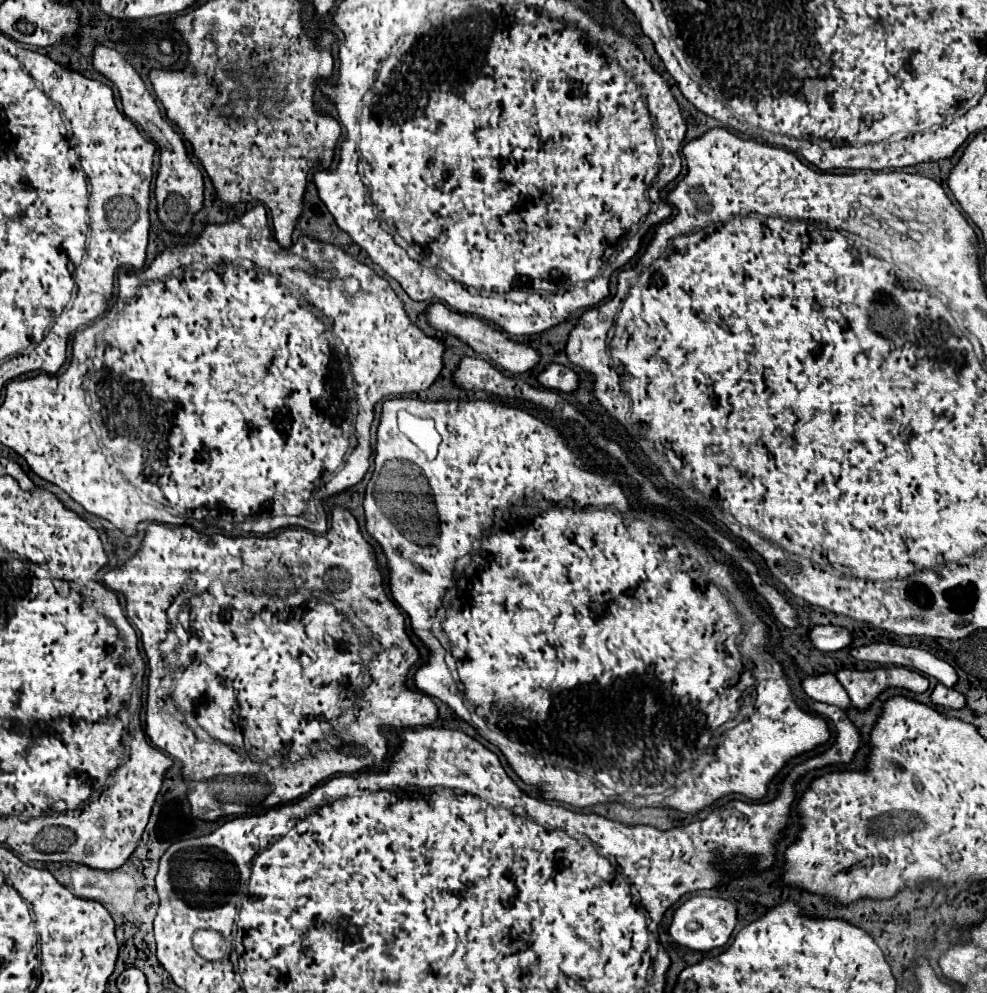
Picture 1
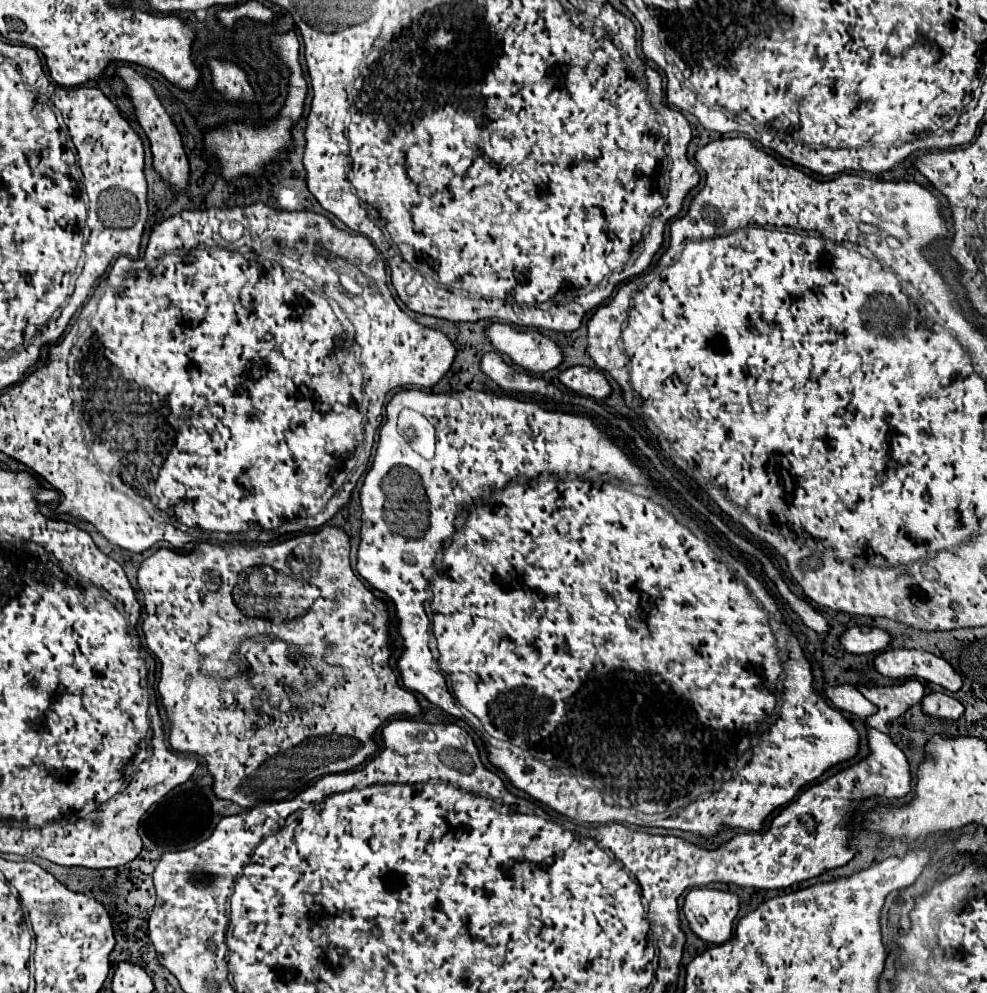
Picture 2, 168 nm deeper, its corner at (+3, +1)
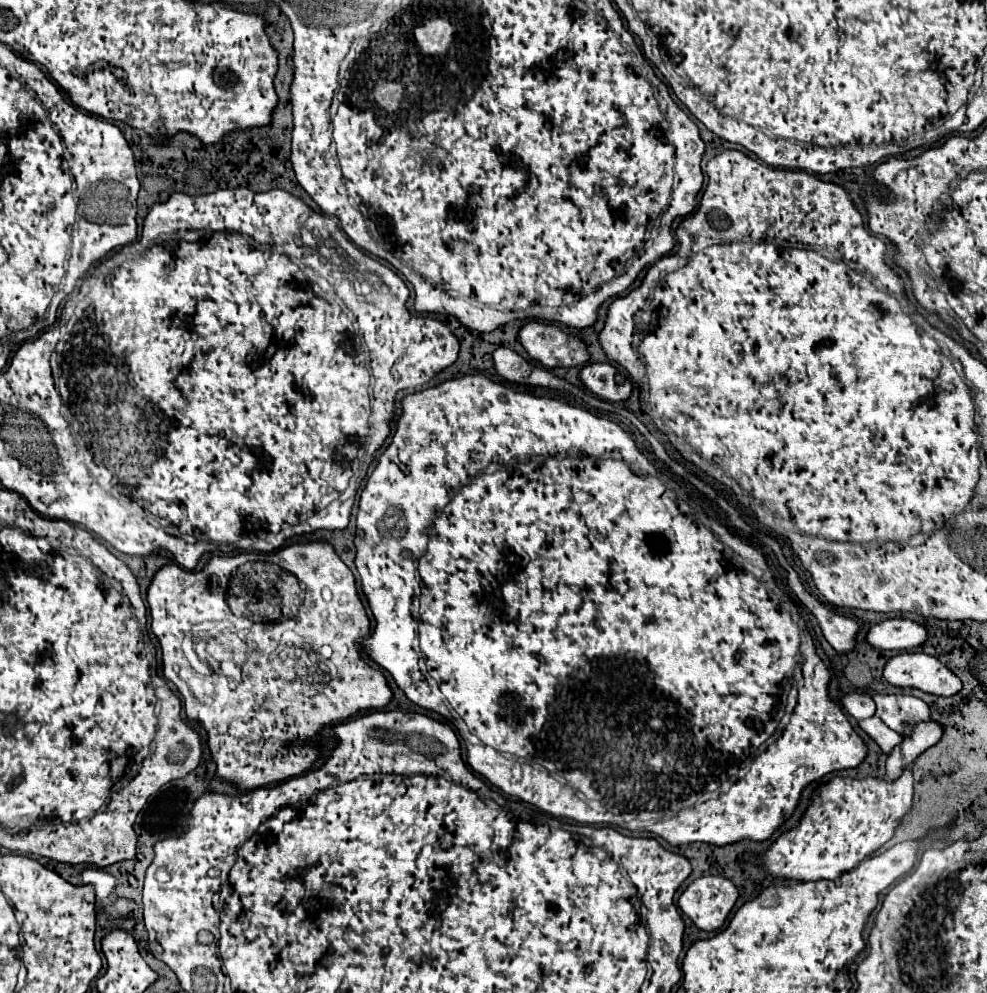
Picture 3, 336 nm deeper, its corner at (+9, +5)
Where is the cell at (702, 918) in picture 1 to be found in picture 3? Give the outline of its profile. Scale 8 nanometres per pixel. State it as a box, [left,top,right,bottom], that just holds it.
[679,875,737,931]

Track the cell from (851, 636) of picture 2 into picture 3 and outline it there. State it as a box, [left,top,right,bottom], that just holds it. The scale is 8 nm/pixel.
[867,617,927,649]

